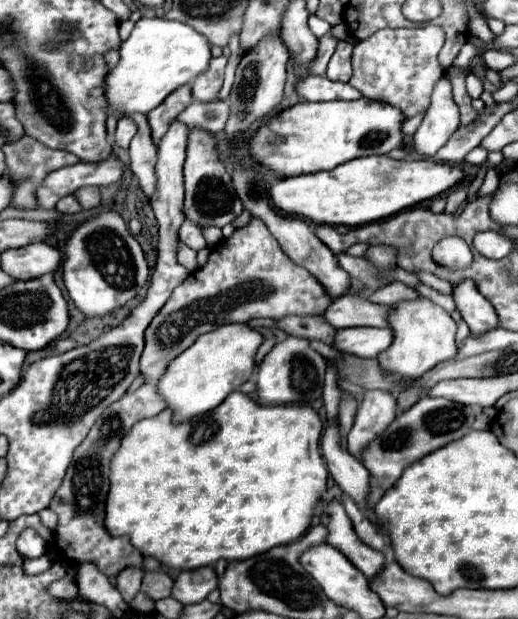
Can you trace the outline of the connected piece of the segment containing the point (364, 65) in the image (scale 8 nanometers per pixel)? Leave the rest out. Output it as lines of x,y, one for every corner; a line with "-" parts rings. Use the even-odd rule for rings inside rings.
441,27
419,29
381,29
359,41
353,49
353,77
351,85
371,101
389,103
401,109
405,119
411,119
429,109
431,93
437,81
445,75
437,61
437,53
443,47

